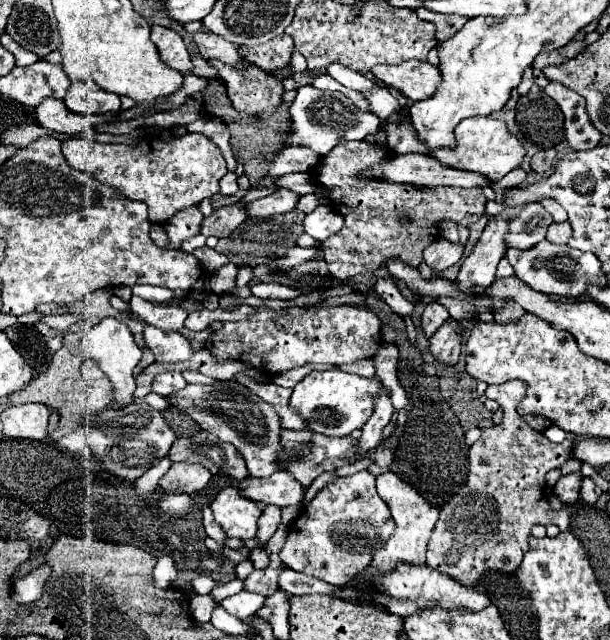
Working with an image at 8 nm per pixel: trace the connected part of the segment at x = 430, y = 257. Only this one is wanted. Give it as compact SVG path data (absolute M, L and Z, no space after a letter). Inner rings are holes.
M435 239L425 251L425 263L433 271L443 271L447 267L455 265L463 255L463 245L445 241L445 239Z

